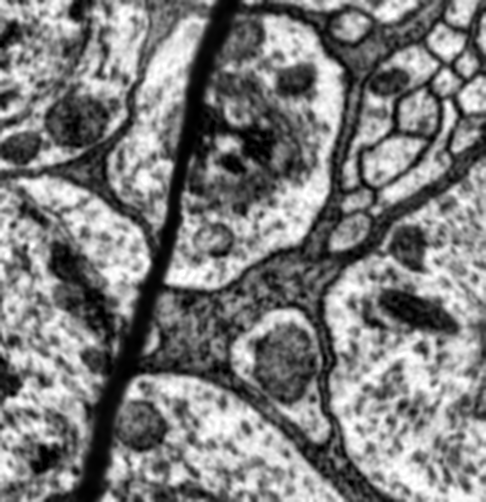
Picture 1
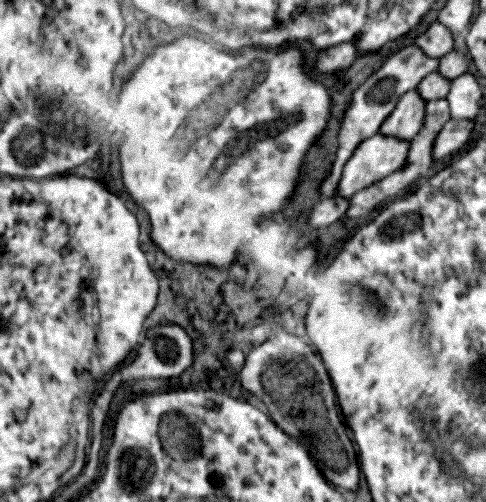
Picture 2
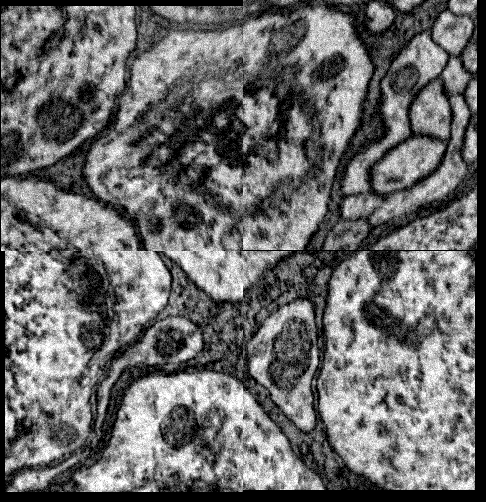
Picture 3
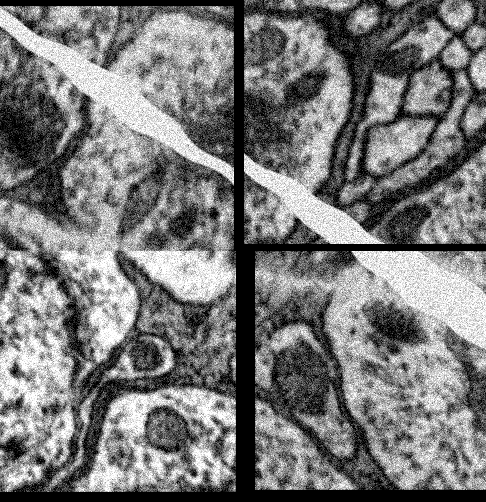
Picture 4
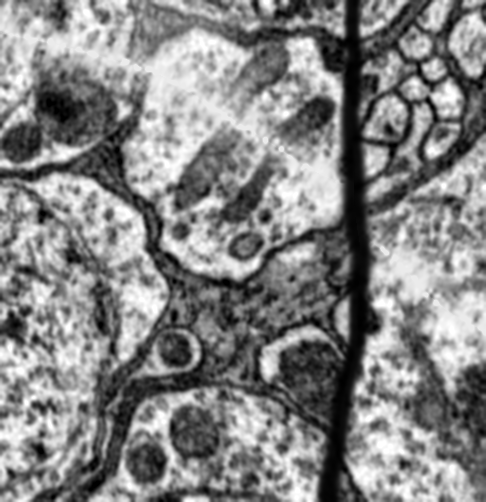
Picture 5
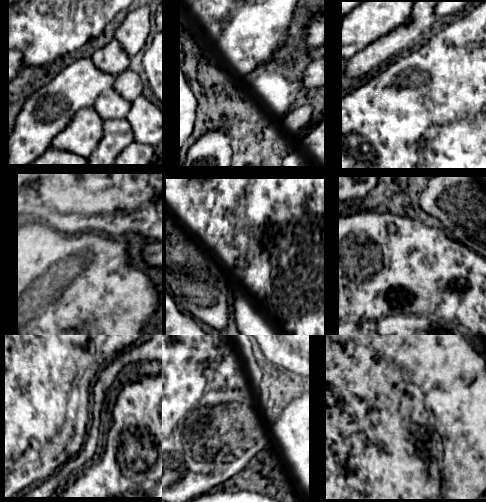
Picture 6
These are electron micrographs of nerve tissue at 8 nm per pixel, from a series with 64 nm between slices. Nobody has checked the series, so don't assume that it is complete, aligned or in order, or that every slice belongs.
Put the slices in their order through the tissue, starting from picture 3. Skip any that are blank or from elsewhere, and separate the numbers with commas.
3, 1, 4, 5, 2, 6

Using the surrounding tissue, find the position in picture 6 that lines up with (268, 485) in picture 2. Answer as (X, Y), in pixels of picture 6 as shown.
(454, 294)

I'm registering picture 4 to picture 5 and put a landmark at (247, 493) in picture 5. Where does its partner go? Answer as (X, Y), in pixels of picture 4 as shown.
(215, 486)

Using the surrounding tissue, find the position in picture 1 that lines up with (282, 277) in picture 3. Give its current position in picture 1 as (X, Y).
(277, 281)

